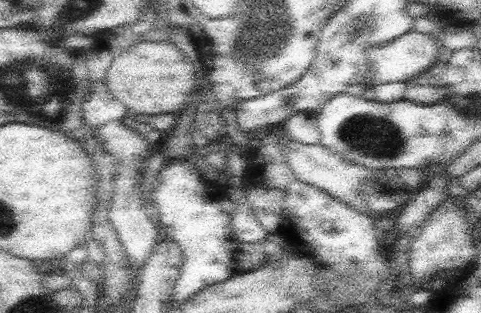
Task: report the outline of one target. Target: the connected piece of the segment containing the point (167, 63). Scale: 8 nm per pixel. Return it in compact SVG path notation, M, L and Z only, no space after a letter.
M141 41L130 46L120 58L116 58L107 73L107 86L118 100L122 100L128 108L136 110L133 114L166 114L181 111L190 96L196 91L197 74L192 62L184 52L167 42Z

